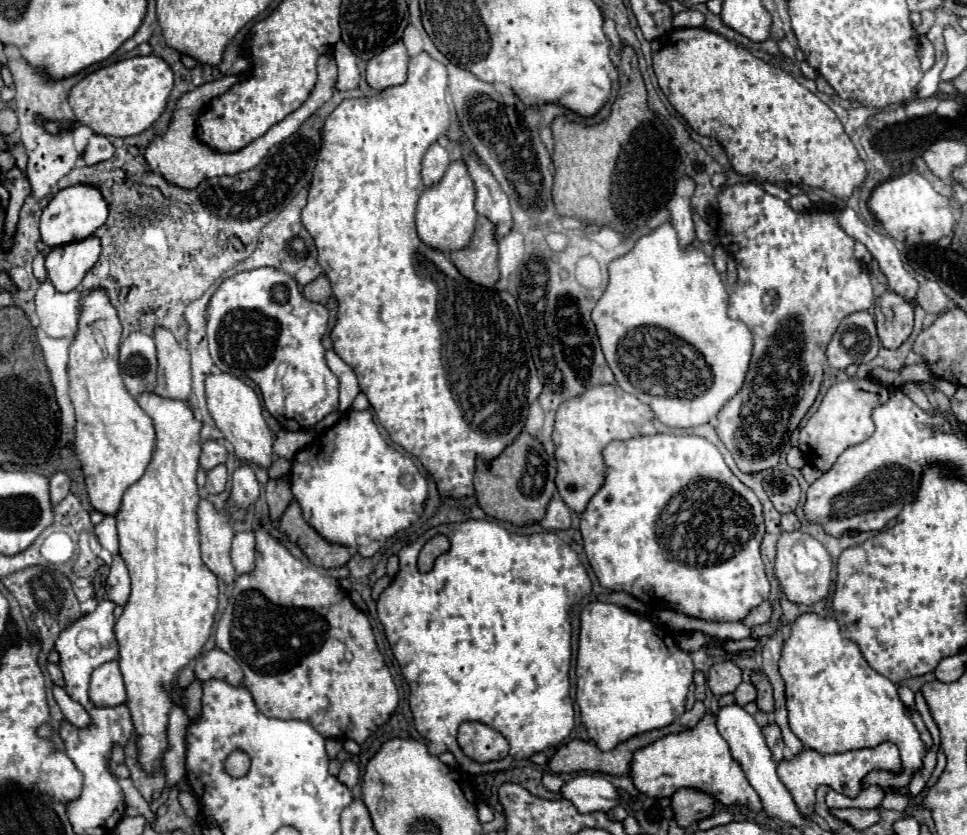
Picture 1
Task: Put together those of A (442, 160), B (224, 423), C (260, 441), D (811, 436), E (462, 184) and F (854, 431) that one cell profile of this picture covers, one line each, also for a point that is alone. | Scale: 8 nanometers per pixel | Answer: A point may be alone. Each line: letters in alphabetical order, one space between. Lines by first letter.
A
B C
D F
E

